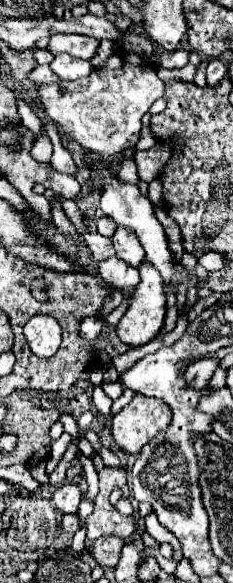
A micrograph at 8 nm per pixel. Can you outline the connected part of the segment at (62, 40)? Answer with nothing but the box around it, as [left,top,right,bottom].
[48,35,100,59]

